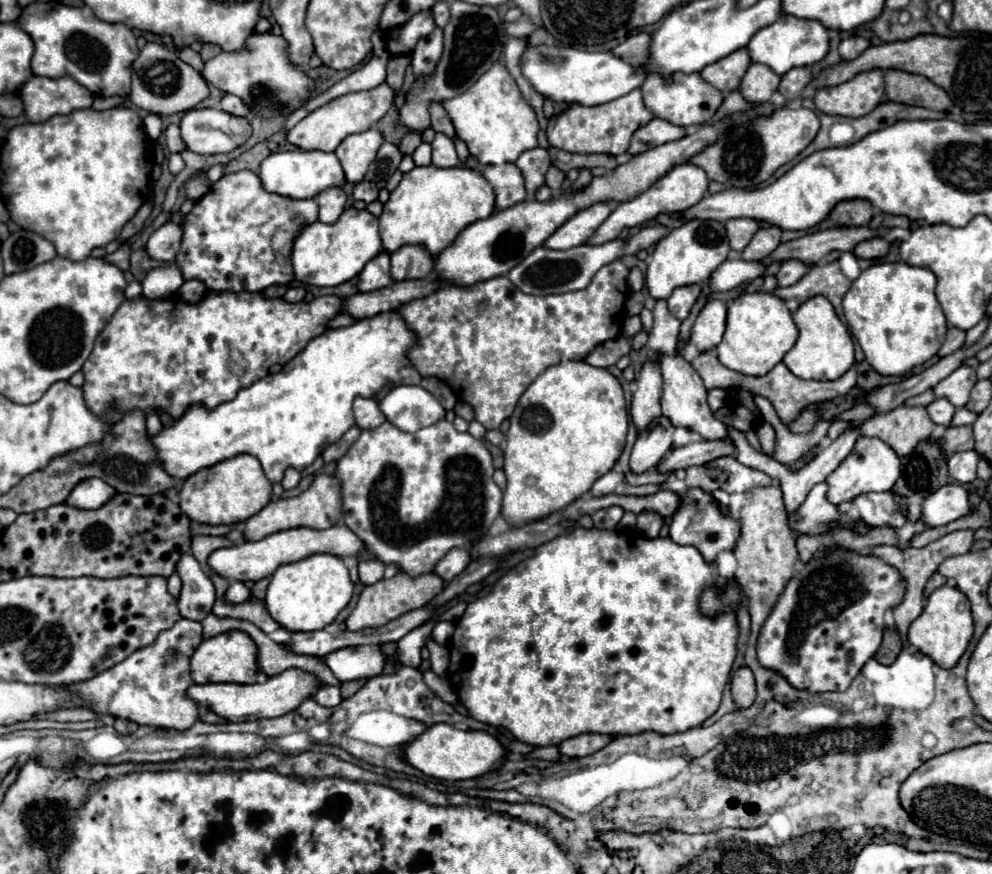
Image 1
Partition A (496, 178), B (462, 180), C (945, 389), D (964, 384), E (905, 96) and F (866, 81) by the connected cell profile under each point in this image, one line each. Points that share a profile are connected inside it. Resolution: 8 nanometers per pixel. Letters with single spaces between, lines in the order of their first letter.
A
B
C D
E
F

